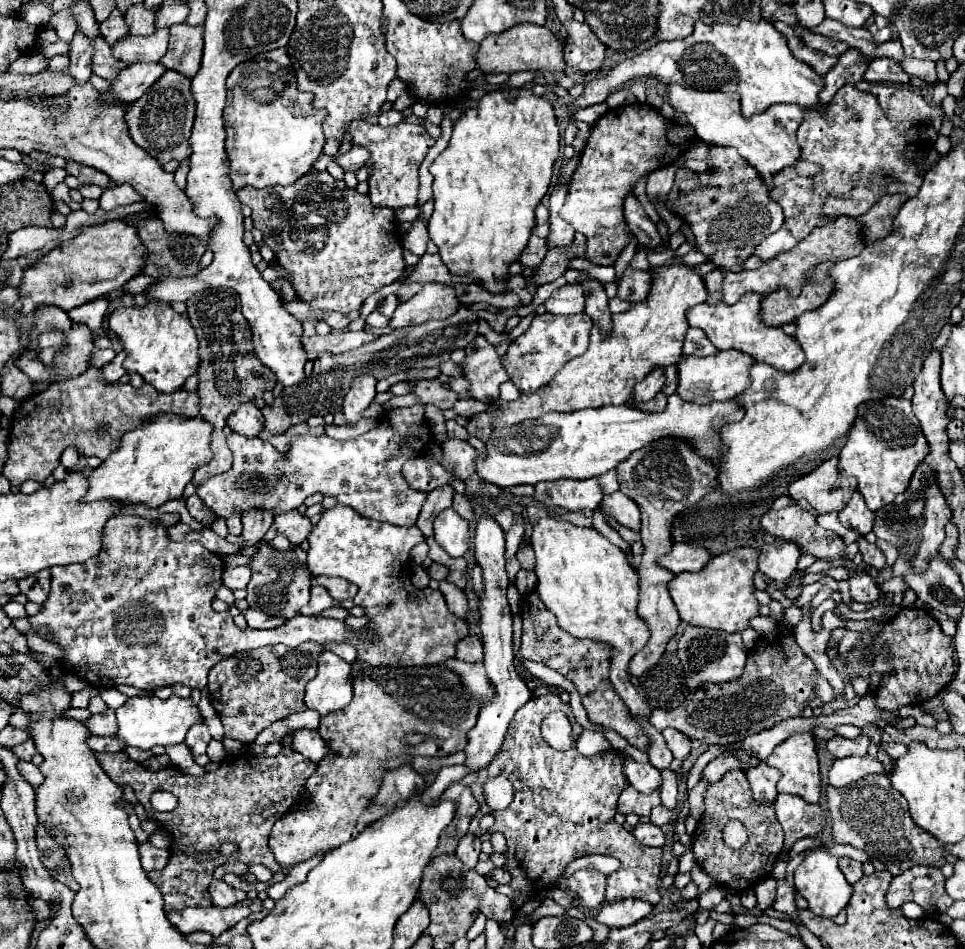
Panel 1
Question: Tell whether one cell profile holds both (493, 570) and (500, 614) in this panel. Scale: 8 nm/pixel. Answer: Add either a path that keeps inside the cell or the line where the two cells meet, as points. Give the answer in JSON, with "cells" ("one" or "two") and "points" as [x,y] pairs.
{"cells":"one","points":[[490,592]]}

